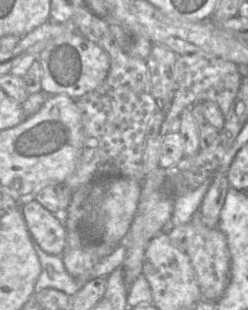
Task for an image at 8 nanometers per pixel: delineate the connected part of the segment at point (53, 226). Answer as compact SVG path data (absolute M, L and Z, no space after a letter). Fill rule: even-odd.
M29 198L20 208L33 241L45 253L62 256L66 248L66 230L62 218L48 211L34 198Z

